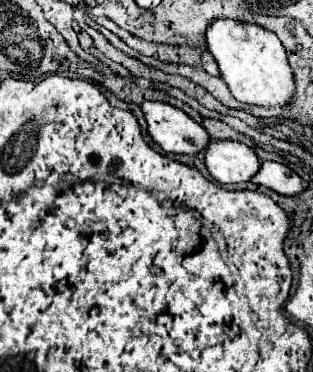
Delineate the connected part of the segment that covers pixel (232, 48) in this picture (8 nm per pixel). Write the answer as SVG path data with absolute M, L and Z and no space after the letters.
M217 19L207 29L205 37L207 37L207 51L215 57L223 73L223 79L237 101L265 109L293 103L295 77L277 35L265 31L259 25L241 23L235 19Z

